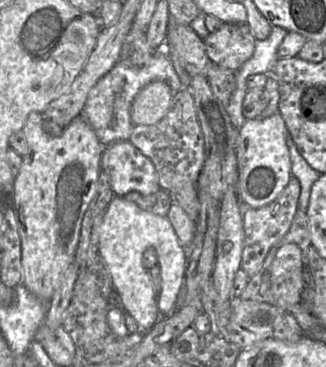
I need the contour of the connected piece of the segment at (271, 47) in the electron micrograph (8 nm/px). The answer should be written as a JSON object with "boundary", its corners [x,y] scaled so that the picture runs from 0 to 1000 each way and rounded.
{"boundary":[[[834,71],[825,98],[810,109],[785,109],[773,153],[724,193],[721,240],[693,292],[718,343],[736,351],[752,322],[742,308],[742,281],[761,245],[755,218],[773,202],[834,202],[844,169],[853,161],[850,139],[880,82]]]}

